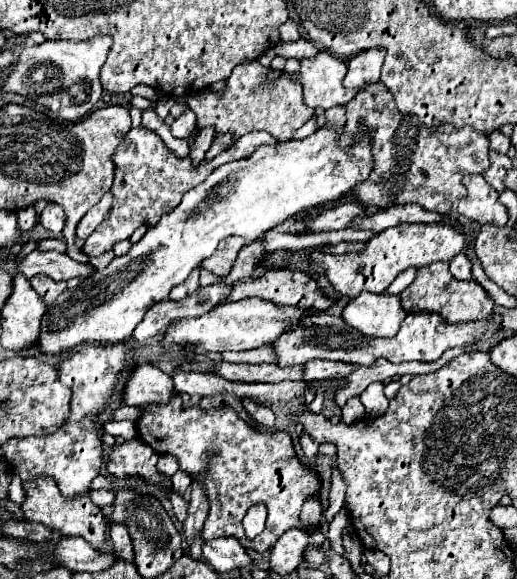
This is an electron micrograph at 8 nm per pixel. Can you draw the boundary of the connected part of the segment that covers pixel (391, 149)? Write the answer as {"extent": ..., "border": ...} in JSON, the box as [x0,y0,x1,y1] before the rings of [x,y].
{"extent":[346,82,490,214],"border":[[[382,82],[364,84],[356,98],[348,102],[346,122],[354,126],[358,118],[374,122],[374,158],[378,158],[378,166],[370,172],[370,178],[352,194],[366,206],[390,208],[418,204],[426,210],[448,214],[454,202],[466,194],[460,182],[462,176],[480,174],[490,164],[486,134],[472,130],[470,126],[456,128],[452,124],[438,126],[432,132],[418,120],[418,116],[402,114],[398,110],[390,90],[386,90]]]}

